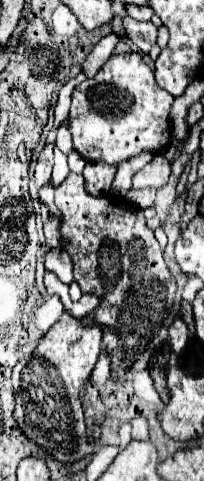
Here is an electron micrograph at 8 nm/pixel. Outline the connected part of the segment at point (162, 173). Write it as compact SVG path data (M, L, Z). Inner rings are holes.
M156 156L140 172L134 174L134 188L148 188L148 186L162 188L168 182L168 176L170 176L170 164L162 156Z

